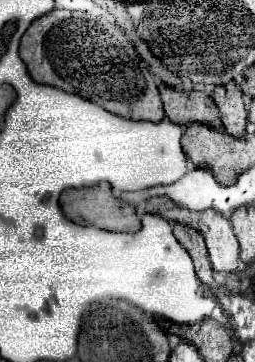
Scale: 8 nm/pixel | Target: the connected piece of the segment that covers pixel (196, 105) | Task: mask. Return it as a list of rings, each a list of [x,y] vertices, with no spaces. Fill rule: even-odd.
[[[160,85],[160,95],[162,95],[164,111],[172,123],[178,125],[200,123],[222,131],[220,111],[214,105],[212,97],[198,91],[178,91],[166,85]]]

